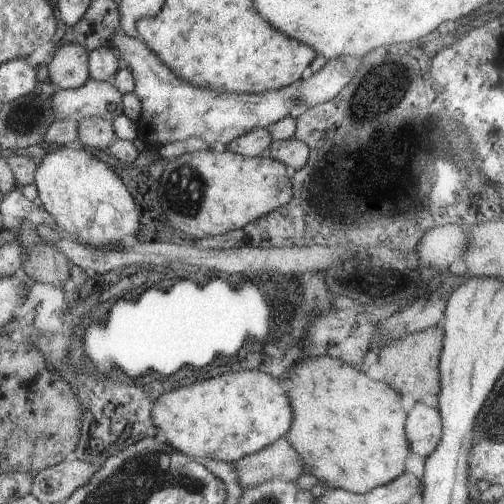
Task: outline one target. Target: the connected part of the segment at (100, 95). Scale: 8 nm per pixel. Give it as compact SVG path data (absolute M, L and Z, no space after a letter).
M90 77L77 89L61 89L53 94L52 108L57 119L77 122L86 117L113 121L122 115L122 93L114 84Z

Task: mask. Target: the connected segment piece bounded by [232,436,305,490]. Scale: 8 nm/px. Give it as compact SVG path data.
M281 436L270 446L239 458L232 464L237 473L237 483L243 490L270 479L293 482L305 472L300 455L286 436Z

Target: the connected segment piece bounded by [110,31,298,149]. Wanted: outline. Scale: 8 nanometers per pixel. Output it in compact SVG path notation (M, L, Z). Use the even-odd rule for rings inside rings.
M118 31L112 37L112 40L113 44L110 46L110 50L118 57L121 55L125 56L125 61L128 62L127 67L135 78L133 93L141 102L140 118L136 122L139 128L137 143L140 147L157 149L168 144L168 142L186 141L192 136L200 138L208 142L208 144L220 142L220 144L228 146L235 138L245 135L254 129L267 128L270 124L284 118L295 105L296 86L298 84L294 84L290 88L282 88L282 90L276 89L256 94L229 93L211 88L197 87L175 75L148 48L148 45L142 39L129 37L123 31Z

